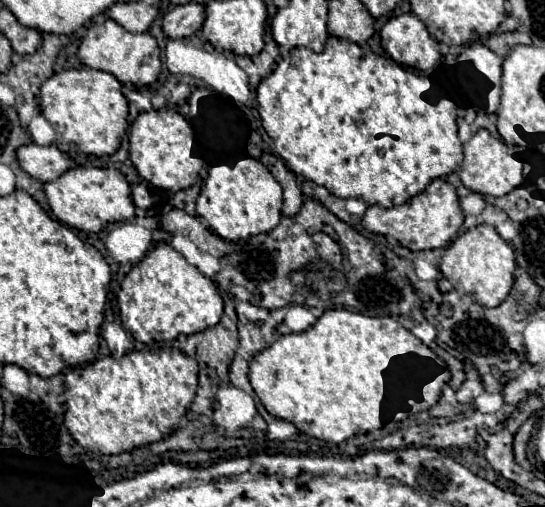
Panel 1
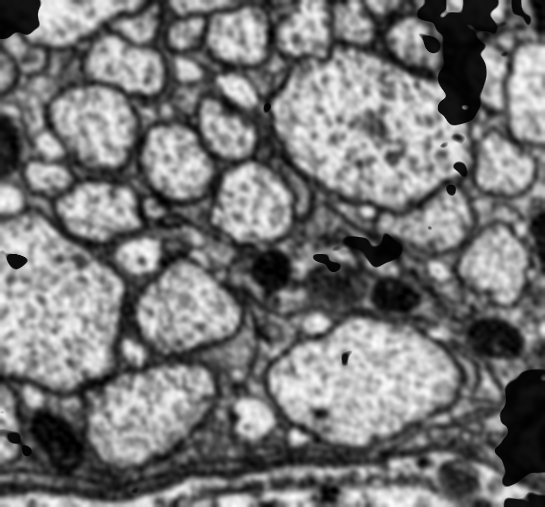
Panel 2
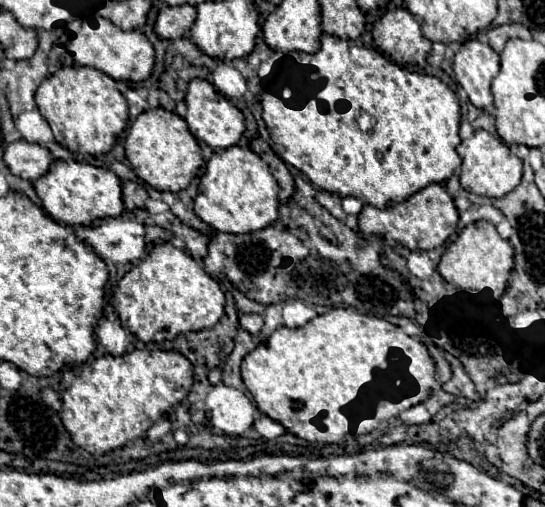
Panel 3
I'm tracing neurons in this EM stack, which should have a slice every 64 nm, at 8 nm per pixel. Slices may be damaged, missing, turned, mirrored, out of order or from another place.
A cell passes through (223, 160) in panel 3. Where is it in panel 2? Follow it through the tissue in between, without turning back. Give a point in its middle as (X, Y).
(253, 205)

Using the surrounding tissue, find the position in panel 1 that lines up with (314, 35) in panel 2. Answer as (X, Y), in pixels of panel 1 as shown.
(306, 28)

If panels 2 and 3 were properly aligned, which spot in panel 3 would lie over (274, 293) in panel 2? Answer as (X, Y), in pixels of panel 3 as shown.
(257, 284)

